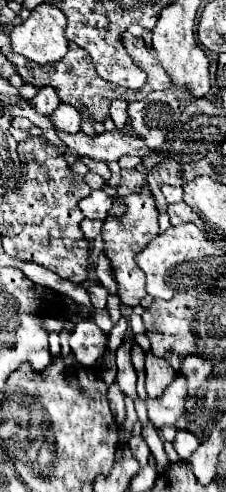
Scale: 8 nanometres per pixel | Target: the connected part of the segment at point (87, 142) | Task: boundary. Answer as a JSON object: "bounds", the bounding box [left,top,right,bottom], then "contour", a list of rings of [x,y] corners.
{"bounds":[57,129,153,161],"contour":[[[113,129],[97,135],[87,135],[83,131],[79,133],[65,133],[57,131],[59,139],[77,155],[91,157],[95,161],[119,161],[123,155],[151,155],[153,151],[147,149],[135,135]]]}

